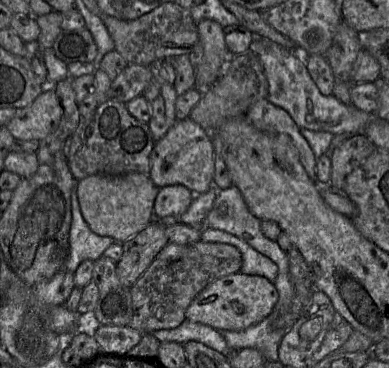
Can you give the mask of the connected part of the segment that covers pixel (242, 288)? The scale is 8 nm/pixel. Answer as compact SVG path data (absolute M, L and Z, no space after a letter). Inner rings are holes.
M240 271L216 279L206 286L186 310L186 319L218 331L245 330L268 317L274 310L279 293L273 282L259 275Z

